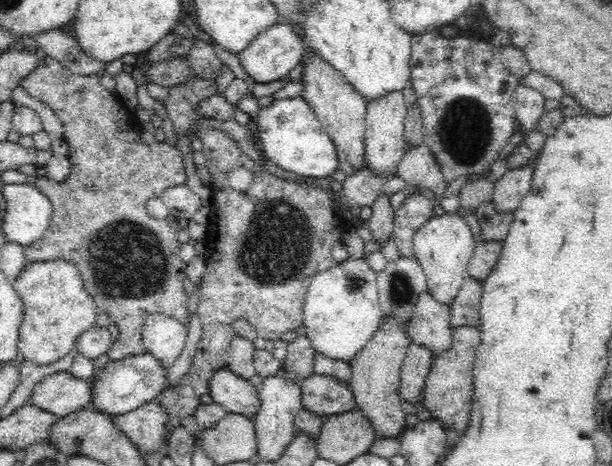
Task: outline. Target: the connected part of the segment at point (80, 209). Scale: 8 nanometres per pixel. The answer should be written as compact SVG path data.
M43 55L41 62L37 68L33 69L27 76L24 76L19 84L25 89L25 91L33 98L45 102L54 112L59 116L59 119L66 125L66 143L69 146L69 161L71 170L67 180L61 182L55 182L46 177L37 179L37 187L41 189L43 195L49 197L49 202L53 203L53 220L51 220L51 226L49 230L45 232L45 235L33 244L29 245L25 250L25 257L28 262L41 262L47 260L67 260L72 262L80 272L80 277L85 283L85 288L89 291L89 294L93 297L95 304L99 311L104 311L112 322L115 322L120 329L118 337L113 341L111 348L106 352L110 362L123 360L128 356L138 355L144 353L145 345L142 341L142 328L144 320L153 313L162 312L168 315L173 315L181 322L189 324L190 313L187 308L187 300L189 300L190 294L185 291L185 284L183 278L185 278L186 262L179 256L181 242L178 240L178 230L180 229L177 221L177 216L172 215L167 220L159 220L147 213L146 202L149 198L154 196L160 196L160 194L171 186L185 185L187 178L185 175L185 164L183 164L183 154L177 148L171 148L166 142L162 144L155 142L150 146L143 145L141 142L140 134L136 129L136 121L129 121L126 118L125 108L119 102L114 92L109 93L100 84L99 77L95 75L79 75L69 71L66 67L61 65L55 58Z

